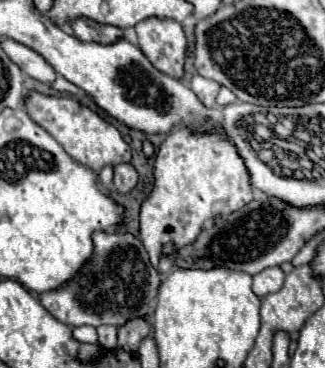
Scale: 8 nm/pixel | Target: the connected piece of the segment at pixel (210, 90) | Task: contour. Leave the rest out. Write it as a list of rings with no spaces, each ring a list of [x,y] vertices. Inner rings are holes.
[[[194,75],[190,87],[192,87],[192,91],[200,97],[200,101],[202,101],[204,105],[210,105],[210,107],[216,105],[216,95],[218,95],[218,89],[220,89],[220,85],[218,85],[216,81],[210,81],[210,79],[206,79],[206,77]]]

